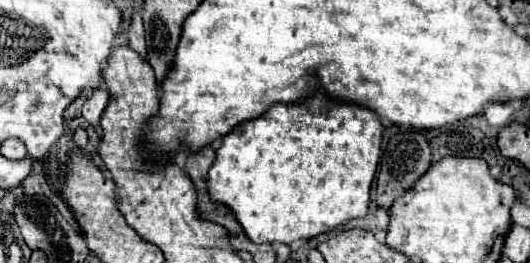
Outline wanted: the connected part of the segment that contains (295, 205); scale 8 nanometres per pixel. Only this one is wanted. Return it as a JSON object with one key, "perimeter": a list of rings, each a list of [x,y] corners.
{"perimeter":[[[315,91],[303,101],[279,103],[257,119],[239,123],[223,137],[213,167],[209,169],[209,193],[227,203],[247,237],[253,243],[293,243],[303,237],[315,237],[351,219],[365,217],[369,207],[369,189],[381,157],[383,123],[375,111],[355,103],[341,103]]]}

